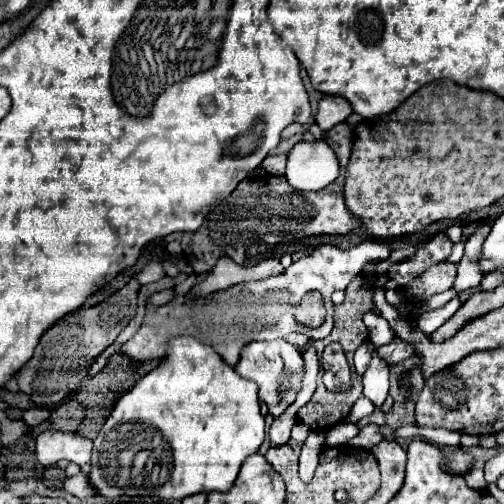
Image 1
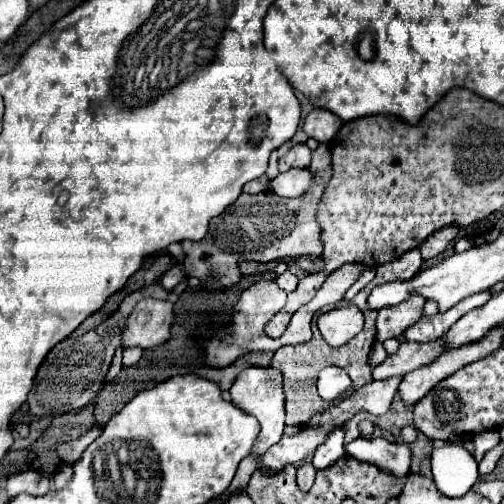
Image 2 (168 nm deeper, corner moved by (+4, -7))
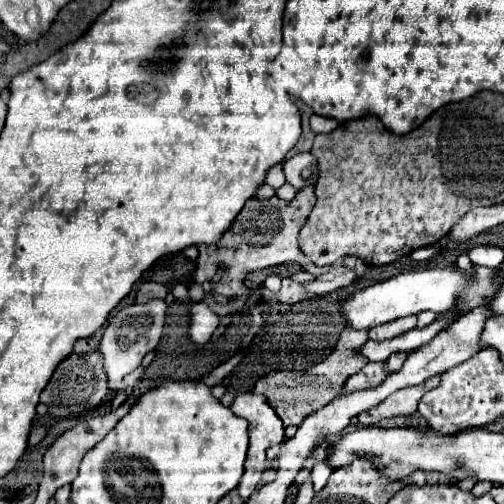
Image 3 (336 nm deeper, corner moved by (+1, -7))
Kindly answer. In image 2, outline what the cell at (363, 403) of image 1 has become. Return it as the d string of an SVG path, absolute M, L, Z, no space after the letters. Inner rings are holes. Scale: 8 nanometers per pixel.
M338 425L334 427L324 443L320 443L312 455L312 465L316 469L322 469L322 467L328 467L332 463L336 463L336 459L340 459L344 455L344 437L346 437L346 427L344 425Z

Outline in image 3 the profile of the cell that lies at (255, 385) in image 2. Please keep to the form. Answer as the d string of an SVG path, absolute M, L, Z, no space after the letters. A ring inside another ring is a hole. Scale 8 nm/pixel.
M239 393L235 397L235 401L231 403L231 411L237 415L237 417L243 417L247 419L249 423L249 449L247 449L247 461L245 461L245 473L237 485L237 491L239 491L239 497L243 499L243 503L249 501L251 493L255 491L259 479L261 479L261 473L265 469L265 451L277 443L283 441L283 423L281 419L275 415L275 411L271 409L271 405L267 401L263 401L261 395L255 395L255 393Z

